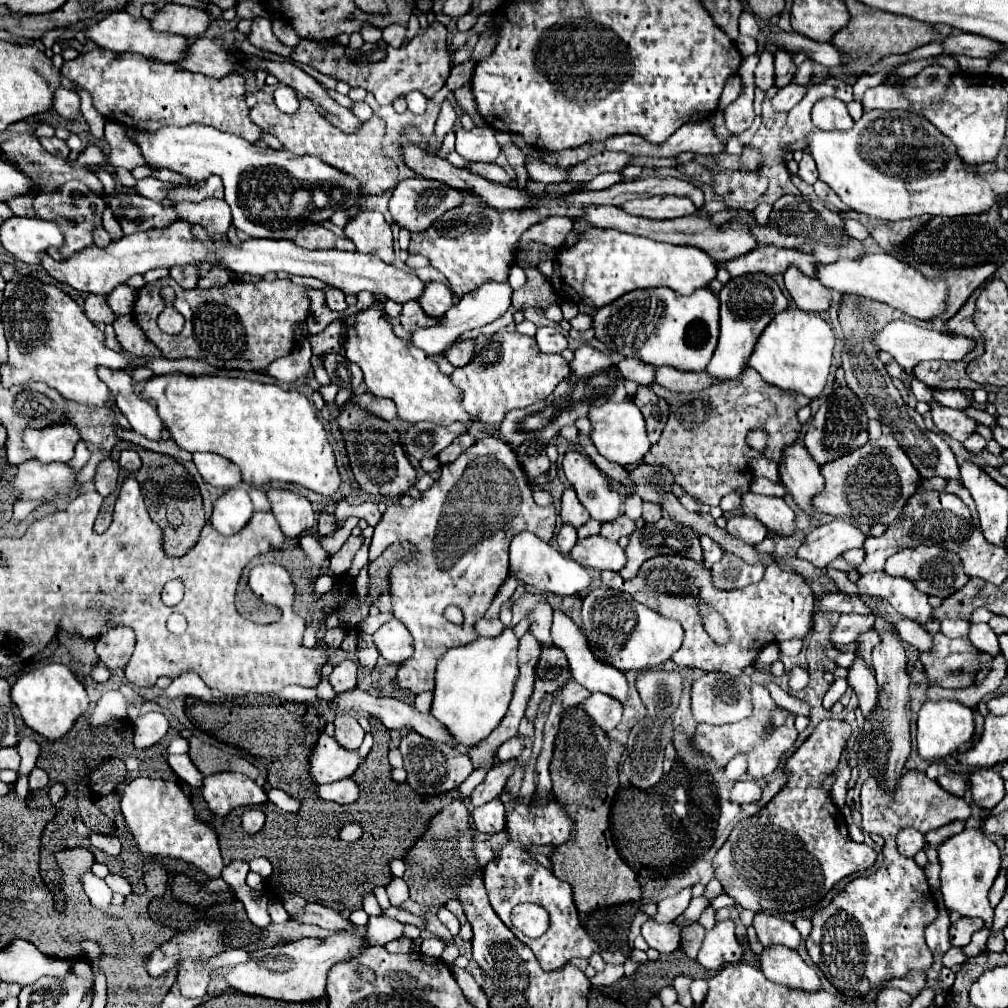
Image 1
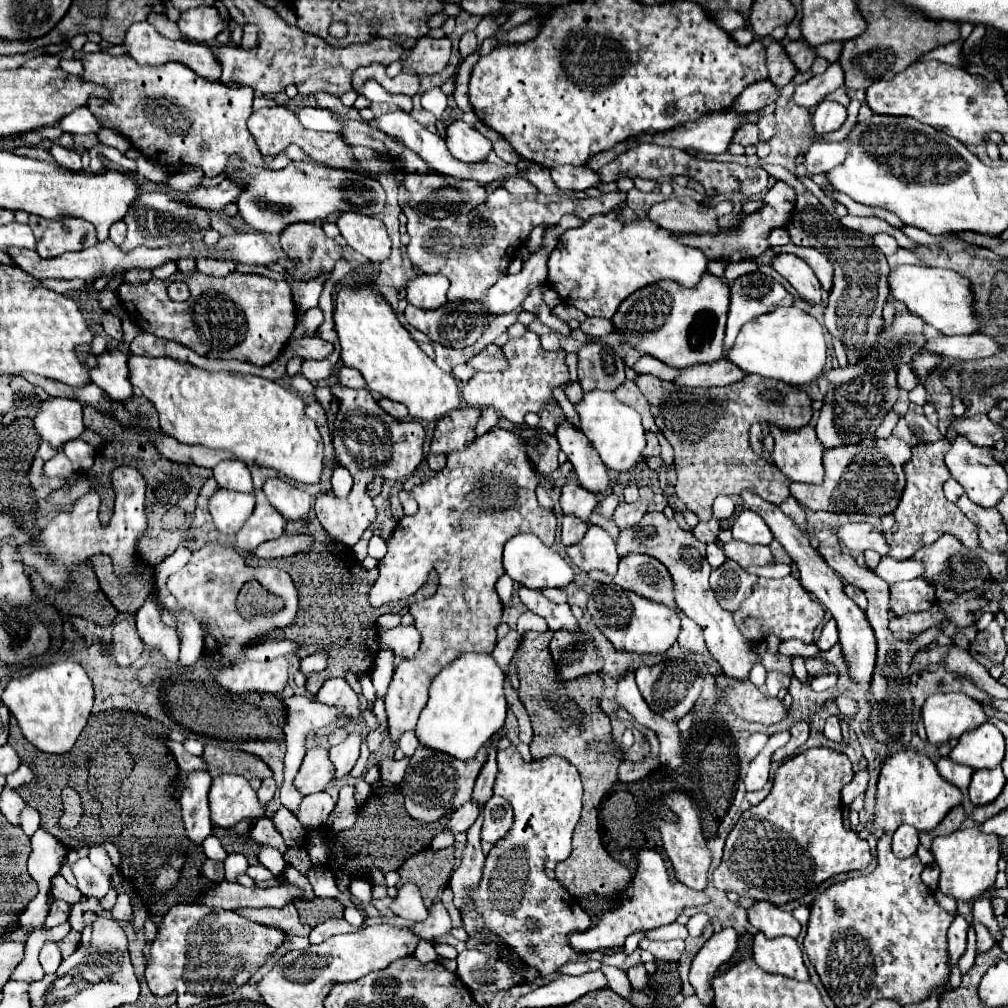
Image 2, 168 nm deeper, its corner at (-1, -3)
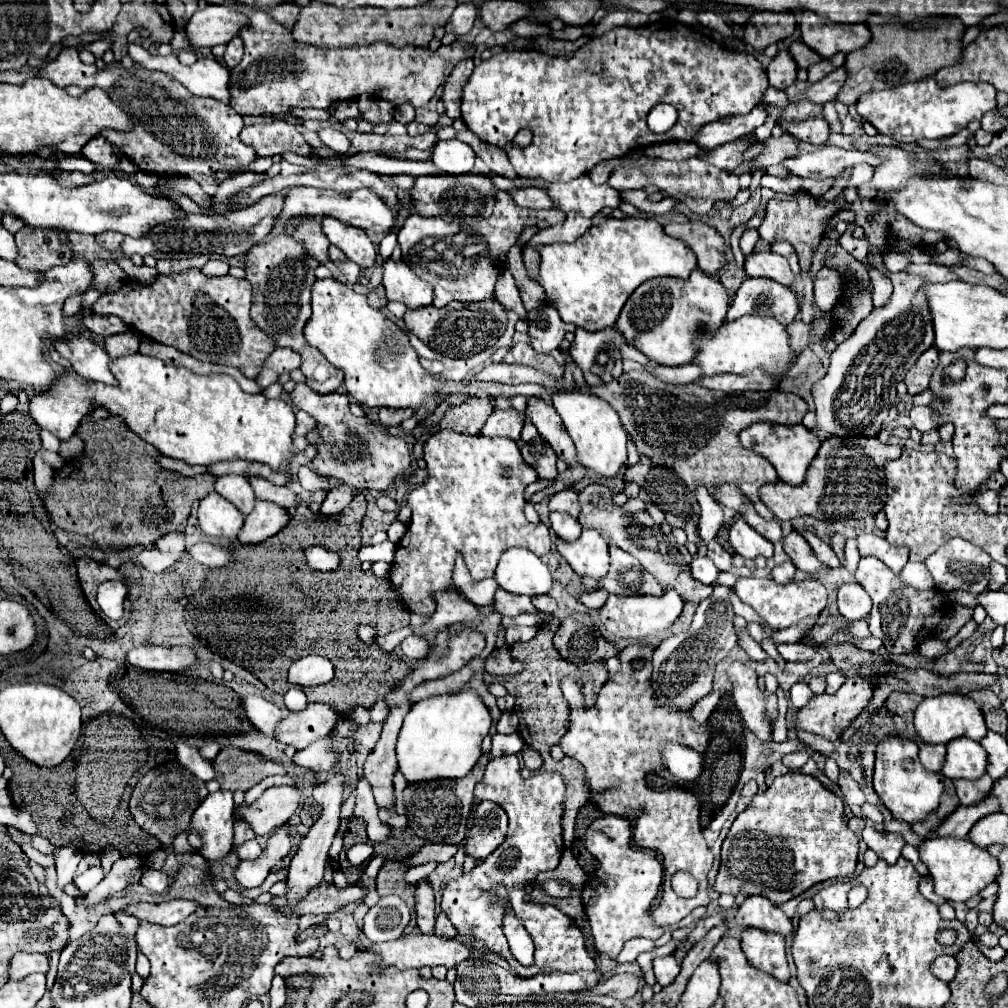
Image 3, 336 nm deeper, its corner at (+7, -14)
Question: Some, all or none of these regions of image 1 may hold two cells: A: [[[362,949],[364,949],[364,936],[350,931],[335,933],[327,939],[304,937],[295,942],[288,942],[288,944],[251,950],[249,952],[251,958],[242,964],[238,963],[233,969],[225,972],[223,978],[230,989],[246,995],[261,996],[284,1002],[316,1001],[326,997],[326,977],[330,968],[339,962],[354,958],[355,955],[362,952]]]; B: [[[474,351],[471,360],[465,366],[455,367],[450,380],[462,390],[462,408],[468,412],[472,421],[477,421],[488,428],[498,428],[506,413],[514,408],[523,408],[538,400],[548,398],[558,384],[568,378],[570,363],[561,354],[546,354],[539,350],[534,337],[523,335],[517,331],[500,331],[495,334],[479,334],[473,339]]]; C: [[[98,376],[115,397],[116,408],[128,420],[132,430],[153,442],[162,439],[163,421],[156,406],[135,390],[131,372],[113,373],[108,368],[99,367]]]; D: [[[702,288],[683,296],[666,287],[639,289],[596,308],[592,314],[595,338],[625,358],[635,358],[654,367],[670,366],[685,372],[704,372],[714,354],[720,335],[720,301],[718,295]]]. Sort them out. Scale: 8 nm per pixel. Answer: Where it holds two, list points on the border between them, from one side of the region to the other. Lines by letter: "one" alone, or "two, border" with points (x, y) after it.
A: one
B: one
C: one
D: one

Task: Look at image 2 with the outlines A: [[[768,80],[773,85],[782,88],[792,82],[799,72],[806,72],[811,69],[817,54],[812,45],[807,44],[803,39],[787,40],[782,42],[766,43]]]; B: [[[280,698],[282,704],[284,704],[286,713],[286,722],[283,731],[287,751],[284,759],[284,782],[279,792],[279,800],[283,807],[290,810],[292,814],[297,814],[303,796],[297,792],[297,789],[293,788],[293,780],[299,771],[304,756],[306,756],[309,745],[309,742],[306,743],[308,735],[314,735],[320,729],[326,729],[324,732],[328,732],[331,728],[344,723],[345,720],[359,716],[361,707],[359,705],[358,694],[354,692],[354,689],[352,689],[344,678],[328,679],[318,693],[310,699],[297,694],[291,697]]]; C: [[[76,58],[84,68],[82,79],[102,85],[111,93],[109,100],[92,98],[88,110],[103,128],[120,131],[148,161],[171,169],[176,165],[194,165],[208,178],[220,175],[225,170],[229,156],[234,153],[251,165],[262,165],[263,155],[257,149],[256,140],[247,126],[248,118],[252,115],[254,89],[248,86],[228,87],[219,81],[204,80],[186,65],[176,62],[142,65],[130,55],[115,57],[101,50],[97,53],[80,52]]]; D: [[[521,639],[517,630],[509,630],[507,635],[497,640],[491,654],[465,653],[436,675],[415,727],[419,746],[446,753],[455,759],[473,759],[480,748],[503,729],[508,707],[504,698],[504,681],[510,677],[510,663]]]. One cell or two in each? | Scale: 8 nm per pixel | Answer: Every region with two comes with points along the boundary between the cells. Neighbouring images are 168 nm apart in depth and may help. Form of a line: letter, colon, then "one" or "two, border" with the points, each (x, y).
A: two, border (782, 41), (783, 49), (798, 72)
B: two, border (312, 698), (323, 704), (331, 705), (345, 719)
C: one
D: two, border (491, 653), (491, 656), (507, 676)

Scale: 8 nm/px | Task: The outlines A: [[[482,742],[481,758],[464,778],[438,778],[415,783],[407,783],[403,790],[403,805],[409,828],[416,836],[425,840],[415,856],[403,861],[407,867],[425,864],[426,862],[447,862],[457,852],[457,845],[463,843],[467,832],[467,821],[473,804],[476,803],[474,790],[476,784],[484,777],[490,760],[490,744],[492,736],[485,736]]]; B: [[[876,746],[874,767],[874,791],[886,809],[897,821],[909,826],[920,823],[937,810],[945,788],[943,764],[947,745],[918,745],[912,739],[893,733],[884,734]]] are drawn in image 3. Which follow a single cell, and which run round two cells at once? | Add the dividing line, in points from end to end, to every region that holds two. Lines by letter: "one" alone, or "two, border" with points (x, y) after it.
A: two, border (426, 842), (447, 842), (456, 845)
B: two, border (919, 745), (919, 762), (928, 771), (942, 775)

